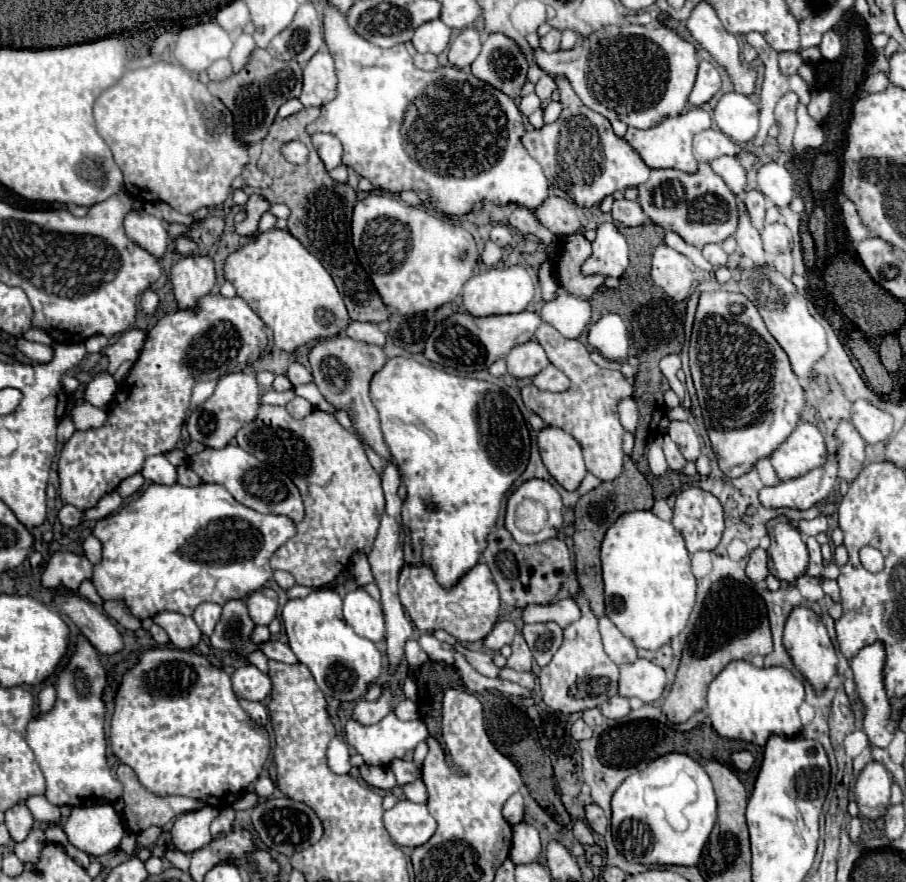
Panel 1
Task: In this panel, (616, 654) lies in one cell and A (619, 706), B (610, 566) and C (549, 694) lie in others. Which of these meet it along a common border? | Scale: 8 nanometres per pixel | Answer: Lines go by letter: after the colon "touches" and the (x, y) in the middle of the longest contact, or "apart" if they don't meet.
A: apart
B: touches (620, 631)
C: touches (603, 646)

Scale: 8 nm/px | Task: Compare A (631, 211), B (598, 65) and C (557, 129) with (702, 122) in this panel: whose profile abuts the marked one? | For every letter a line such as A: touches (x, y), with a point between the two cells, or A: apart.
A: apart
B: touches (658, 123)
C: touches (636, 152)

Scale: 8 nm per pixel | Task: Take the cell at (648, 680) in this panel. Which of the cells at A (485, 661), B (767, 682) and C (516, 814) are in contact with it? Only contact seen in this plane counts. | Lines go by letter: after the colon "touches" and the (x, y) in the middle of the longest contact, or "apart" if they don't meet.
A: apart
B: apart
C: apart

